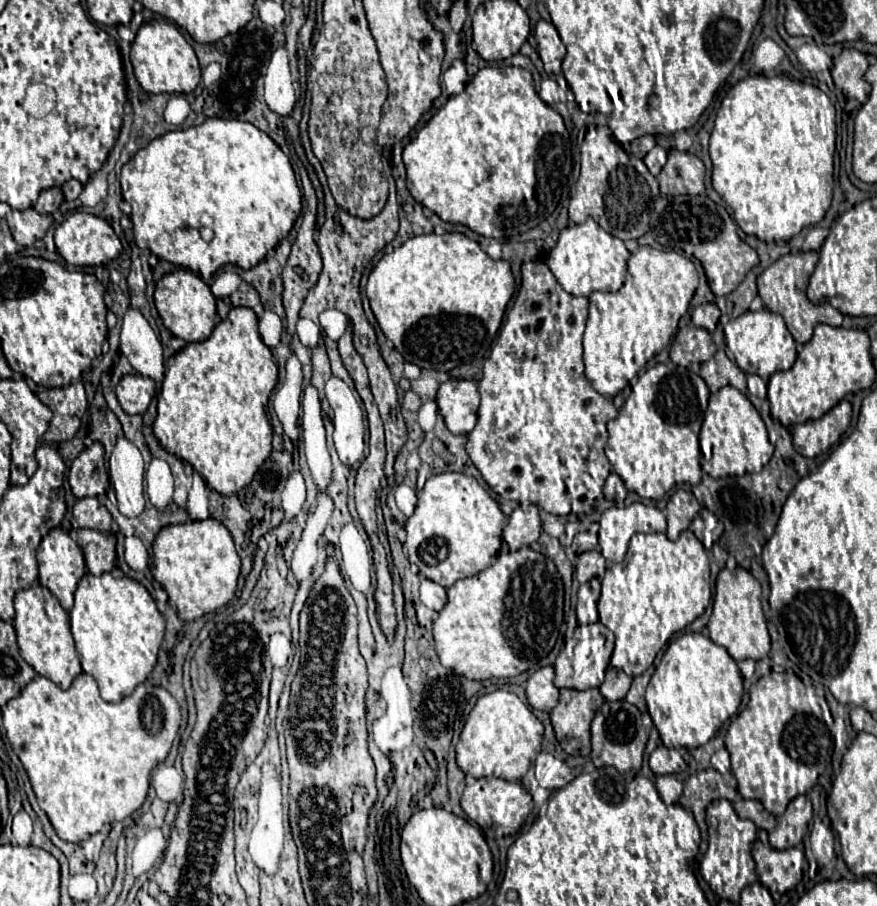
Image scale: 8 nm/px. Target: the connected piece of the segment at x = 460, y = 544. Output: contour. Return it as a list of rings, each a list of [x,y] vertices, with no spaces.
[[[443,472],[431,476],[419,492],[417,508],[407,520],[407,554],[419,572],[437,584],[449,588],[461,578],[485,570],[501,548],[501,530],[507,516],[489,492],[467,474]]]

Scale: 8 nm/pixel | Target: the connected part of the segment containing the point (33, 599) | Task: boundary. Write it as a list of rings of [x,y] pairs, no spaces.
[[[33,584],[29,588],[23,588],[15,594],[15,634],[17,644],[21,650],[21,656],[27,664],[35,668],[37,674],[49,678],[59,688],[67,690],[71,682],[83,672],[79,654],[75,650],[75,642],[69,630],[69,612],[63,610],[59,600],[49,592],[49,588],[41,584]]]

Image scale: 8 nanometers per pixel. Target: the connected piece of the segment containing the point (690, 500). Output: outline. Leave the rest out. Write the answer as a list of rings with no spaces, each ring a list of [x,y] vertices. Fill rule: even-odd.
[[[677,490],[671,500],[667,502],[666,518],[667,530],[666,535],[669,540],[677,540],[683,530],[689,528],[691,520],[697,516],[701,504],[689,490]]]

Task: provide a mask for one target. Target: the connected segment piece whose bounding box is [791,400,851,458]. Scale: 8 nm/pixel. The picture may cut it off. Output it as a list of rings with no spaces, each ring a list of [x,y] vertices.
[[[843,400],[821,418],[795,424],[791,428],[793,448],[801,456],[815,458],[817,454],[827,452],[833,444],[841,440],[841,436],[849,428],[849,422],[851,422],[851,404]]]

